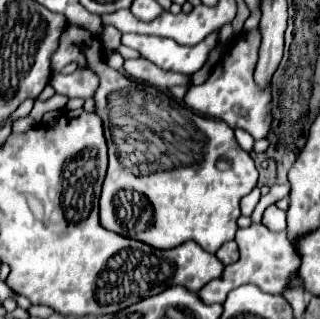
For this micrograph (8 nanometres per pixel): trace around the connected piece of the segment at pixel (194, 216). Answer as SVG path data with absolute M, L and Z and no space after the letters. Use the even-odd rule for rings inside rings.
M69 25L63 31L59 49L51 57L53 73L59 73L71 61L77 61L79 67L93 69L101 79L101 85L95 93L95 103L97 115L103 119L105 139L109 145L109 169L99 199L101 225L117 235L143 241L155 249L173 249L185 241L195 241L205 251L215 253L223 243L231 241L237 231L235 221L241 215L239 201L257 185L255 163L235 141L233 129L225 121L195 115L195 111L177 103L171 95L167 103L165 91L135 83L123 73L107 67L101 57L99 39L79 25ZM117 203L125 203L123 213L119 213L121 205Z

